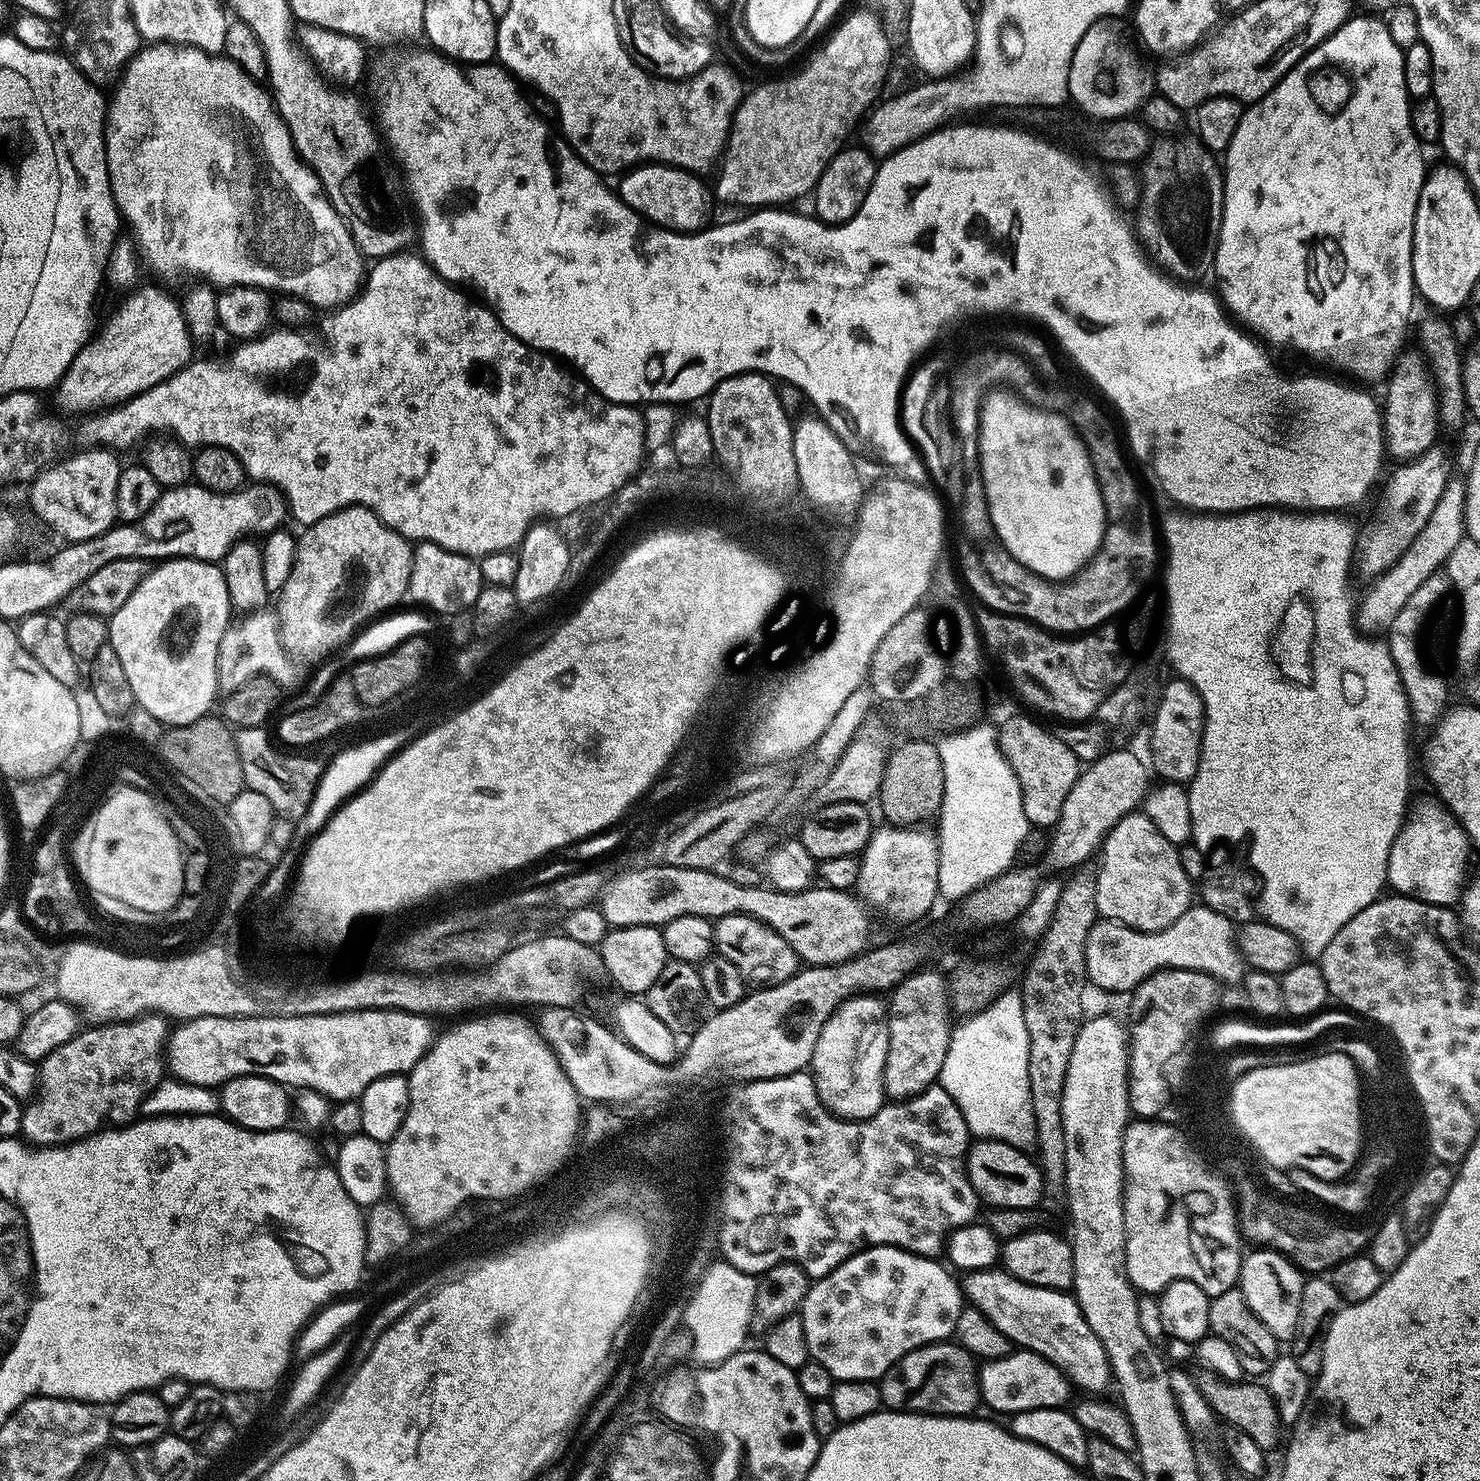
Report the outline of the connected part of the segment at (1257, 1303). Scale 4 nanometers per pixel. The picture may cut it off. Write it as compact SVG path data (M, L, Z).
M1252 1250L1249 1256L1247 1253L1240 1261L1238 1287L1246 1298L1246 1306L1250 1306L1250 1310L1262 1318L1262 1326L1274 1334L1277 1342L1290 1342L1296 1336L1304 1282L1301 1269L1278 1252Z

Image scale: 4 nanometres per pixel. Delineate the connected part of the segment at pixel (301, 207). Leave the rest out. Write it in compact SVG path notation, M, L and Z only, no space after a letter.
M152 42L141 47L140 51L124 65L122 75L115 84L116 89L113 90L112 96L110 92L110 99L106 104L104 126L112 197L127 231L128 228L132 231L131 239L139 255L148 263L150 271L157 272L168 280L176 280L179 276L197 276L197 281L207 282L220 290L254 287L265 289L272 294L280 292L278 294L287 294L289 297L311 304L316 310L320 308L335 310L347 304L361 291L366 279L366 260L361 256L360 248L348 229L348 220L340 217L341 209L329 202L316 173L301 160L290 130L284 125L284 119L280 117L280 111L276 109L273 97L269 95L261 81L248 76L223 54L203 52L201 48L191 48L189 44Z

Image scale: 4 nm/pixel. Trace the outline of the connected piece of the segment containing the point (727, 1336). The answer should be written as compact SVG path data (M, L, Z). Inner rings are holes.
M712 1262L705 1270L700 1283L691 1289L693 1301L688 1310L690 1332L693 1334L691 1359L701 1365L711 1366L730 1358L745 1347L744 1335L749 1335L754 1310L757 1277L738 1270L727 1262Z

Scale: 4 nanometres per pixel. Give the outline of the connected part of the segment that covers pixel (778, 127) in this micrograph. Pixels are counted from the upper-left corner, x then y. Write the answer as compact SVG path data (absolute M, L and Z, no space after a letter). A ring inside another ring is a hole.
M871 10L863 11L852 12L846 18L844 16L831 29L832 37L825 42L824 49L801 72L785 80L760 84L749 96L747 93L741 99L732 116L732 129L728 132L724 155L718 164L720 177L716 180L716 188L714 184L717 201L741 204L744 210L759 210L769 206L791 205L788 204L791 200L807 192L809 195L815 189L828 161L833 160L840 149L845 147L847 140L844 139L851 134L852 127L856 123L859 125L865 113L877 103L876 95L888 76L888 59L894 52L893 45L886 38L879 16Z

